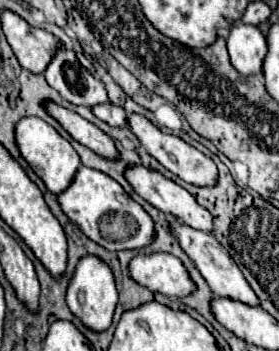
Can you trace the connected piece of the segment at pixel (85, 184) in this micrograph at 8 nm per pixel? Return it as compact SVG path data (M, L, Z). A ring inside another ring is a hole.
M81 165L75 181L67 191L57 195L63 211L67 217L79 225L79 229L95 243L109 251L121 251L121 249L143 249L153 243L155 239L155 223L149 217L149 213L135 203L123 187L111 179L109 175Z

